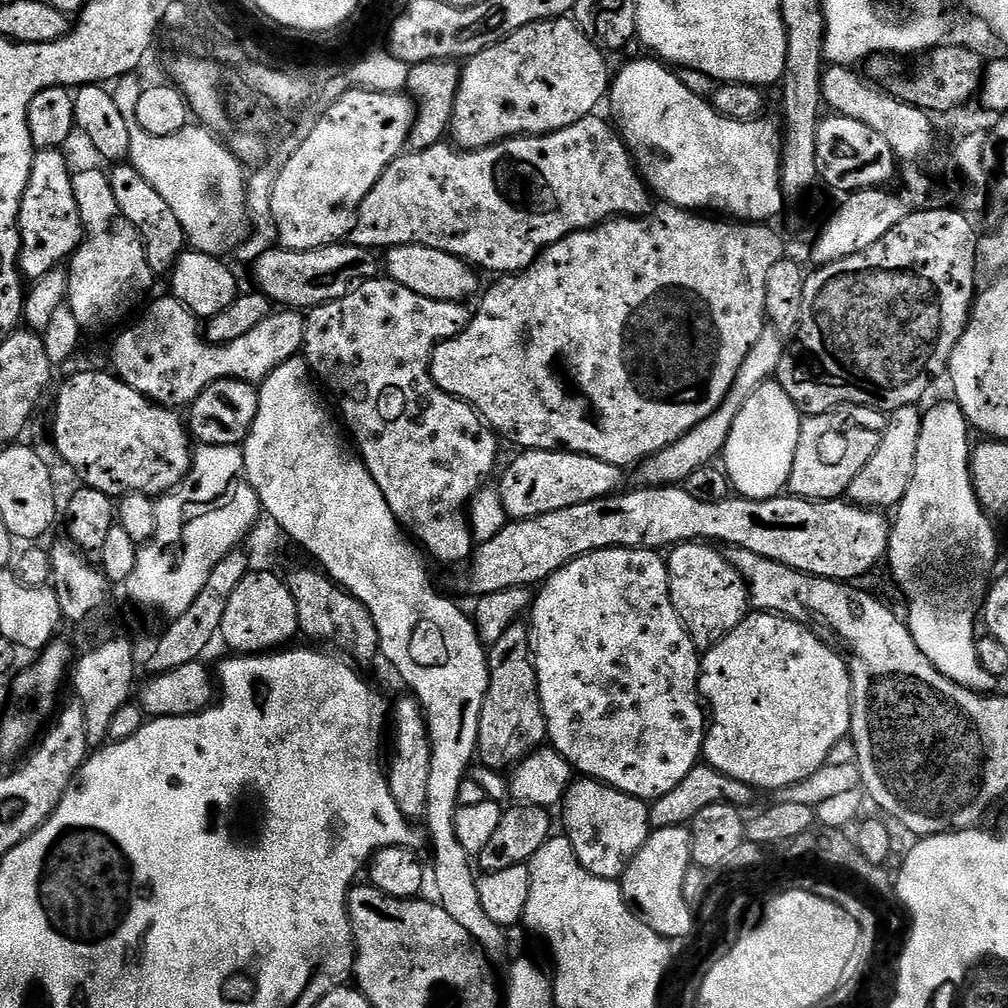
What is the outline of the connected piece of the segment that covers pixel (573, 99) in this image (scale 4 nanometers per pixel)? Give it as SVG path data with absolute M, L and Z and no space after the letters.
M575 19L539 20L537 24L522 26L522 30L490 45L463 65L458 98L454 102L451 143L461 150L489 148L513 136L544 136L582 122L609 95L610 71L604 60L607 60L605 53L586 38Z

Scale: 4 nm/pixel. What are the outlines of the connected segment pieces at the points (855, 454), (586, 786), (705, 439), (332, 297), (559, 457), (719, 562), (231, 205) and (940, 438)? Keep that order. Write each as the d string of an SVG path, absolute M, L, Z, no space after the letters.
M845 406L834 412L804 416L800 421L798 450L790 470L787 491L802 500L839 500L847 493L850 482L862 474L866 462L882 442L885 417L874 408Z
M573 779L568 786L568 793L564 795L563 808L563 835L574 846L578 862L582 862L590 874L603 880L619 881L653 831L648 820L649 805L645 801L619 792L600 780Z
M766 324L762 334L751 347L750 353L746 356L746 361L742 362L742 367L738 370L738 377L734 380L734 386L731 387L730 394L722 402L722 406L710 416L702 421L694 430L690 430L678 442L674 442L669 448L663 448L660 452L649 456L647 460L641 460L638 465L640 471L641 485L650 488L663 488L665 486L680 486L694 470L707 468L713 463L712 460L721 455L722 442L728 439L732 429L734 418L741 412L747 398L758 388L758 386L767 383L776 373L781 359L786 351L786 342L778 330L771 324Z
M351 242L327 244L301 252L272 246L255 260L251 268L258 291L273 305L288 310L311 310L326 302L334 302L365 280L377 279L382 272L381 261L373 249L359 248Z
M529 452L519 453L520 457L504 472L498 483L498 491L502 498L502 506L508 511L512 520L529 520L531 516L550 514L554 510L566 510L566 506L582 506L582 502L594 502L604 496L619 493L625 487L625 469L614 466L610 462L602 462L598 458L590 458L577 452Z
M708 542L678 544L667 553L666 563L672 605L697 649L707 650L722 642L750 614L746 582L719 547Z
M139 75L122 76L115 81L112 97L114 102L118 102L118 111L122 114L122 119L126 121L126 126L130 130L130 150L128 160L133 168L162 194L162 199L170 205L170 210L182 222L182 230L186 237L186 244L193 252L210 254L221 258L235 253L236 249L248 239L250 229L248 229L248 204L250 205L250 184L244 180L245 165L233 154L231 147L227 143L220 141L221 137L217 133L203 127L185 126L174 134L159 136L150 134L138 126L138 98L142 91Z
M955 399L940 400L923 409L922 434L918 438L918 458L914 458L914 474L906 494L894 509L894 519L888 533L886 564L892 567L892 576L901 590L908 595L906 623L918 650L930 658L930 662L950 682L968 688L972 692L988 694L998 684L997 677L982 670L978 662L976 642L978 613L982 601L988 595L990 581L997 571L996 559L1000 556L1000 540L991 524L989 513L980 505L980 499L972 485L972 450L968 444L970 425L966 414L957 406Z

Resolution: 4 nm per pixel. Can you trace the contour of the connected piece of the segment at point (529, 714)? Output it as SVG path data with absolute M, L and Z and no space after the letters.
M517 622L498 638L488 649L488 689L482 706L482 718L478 722L478 749L479 763L488 768L497 770L511 770L521 764L526 757L535 752L548 740L548 723L542 710L536 665L534 663L534 641L527 627Z

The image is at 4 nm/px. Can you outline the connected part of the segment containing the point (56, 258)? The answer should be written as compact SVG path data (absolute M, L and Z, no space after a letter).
M41 148L32 158L30 178L20 207L20 271L28 282L35 282L50 274L50 270L61 267L76 255L84 240L84 223L72 185L74 172L68 169L64 154L58 148Z

